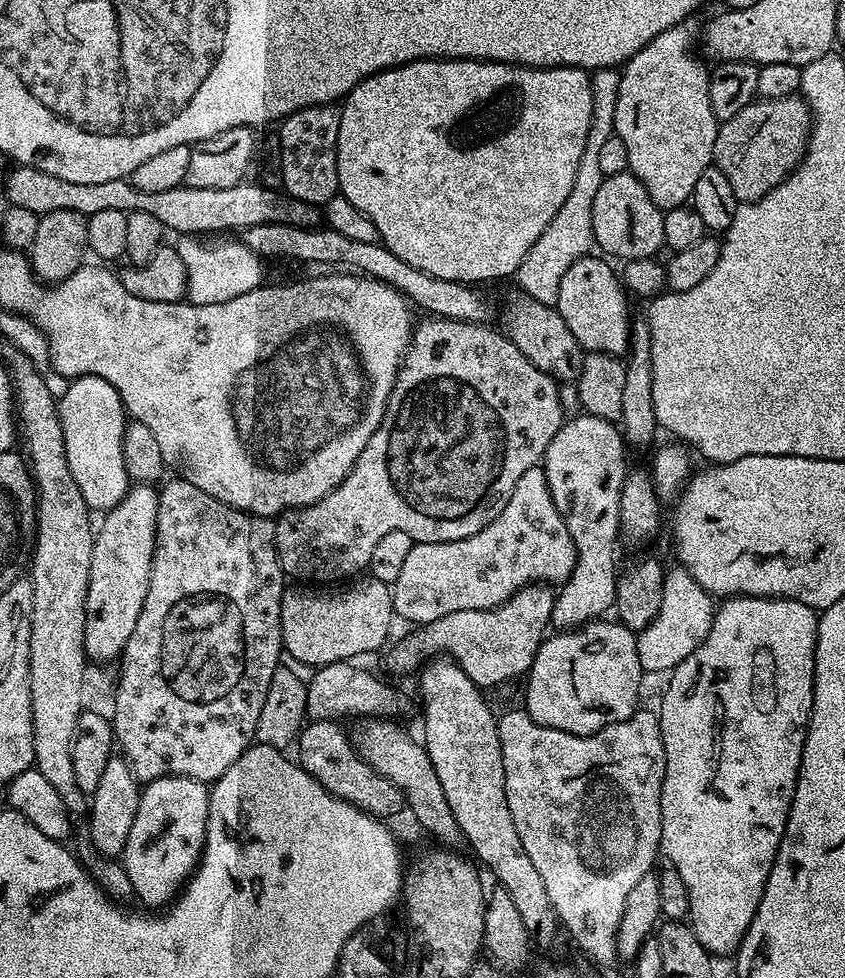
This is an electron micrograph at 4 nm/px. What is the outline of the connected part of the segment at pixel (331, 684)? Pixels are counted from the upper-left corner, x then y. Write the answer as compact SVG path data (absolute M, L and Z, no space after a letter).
M342 660L336 664L328 664L317 667L312 673L311 680L307 681L308 697L305 706L307 708L307 719L330 720L341 718L340 716L356 716L355 718L392 718L395 712L400 712L407 706L408 700L399 696L388 684L383 684L376 676L371 676L364 668L355 668L355 663Z

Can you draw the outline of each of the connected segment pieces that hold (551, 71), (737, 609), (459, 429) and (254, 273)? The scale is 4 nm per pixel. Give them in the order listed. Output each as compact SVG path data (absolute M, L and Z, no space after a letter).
M437 58L434 60L411 60L408 64L400 64L396 68L375 72L373 76L368 76L362 82L358 82L358 86L354 86L354 90L343 97L342 107L339 111L340 125L338 126L336 158L338 182L340 183L339 195L354 202L354 206L358 206L358 210L362 210L362 214L366 214L366 218L370 218L370 222L374 222L374 226L378 226L380 240L391 252L398 254L398 258L402 258L402 262L410 262L410 266L414 266L434 278L446 278L459 284L480 286L483 285L483 280L500 280L503 276L515 277L518 266L522 266L522 258L526 258L526 254L530 254L530 246L534 246L534 242L538 242L538 238L542 235L542 230L546 230L546 226L550 226L550 218L554 218L554 214L558 214L558 210L562 210L562 202L566 202L566 197L574 186L574 177L578 174L578 162L582 162L582 150L586 150L586 134L590 134L590 122L594 114L594 98L592 97L592 77L582 68L531 68L525 64L499 64L493 60L442 60Z
M733 596L725 599L716 609L716 617L710 626L710 634L680 665L673 668L667 677L668 689L660 700L658 715L662 742L664 743L664 781L660 795L660 846L665 861L682 874L686 890L690 894L690 927L698 942L713 957L719 958L729 952L735 953L744 935L748 933L750 922L762 902L778 846L784 837L784 827L788 821L788 812L792 808L792 799L796 789L796 779L800 776L800 763L804 739L808 733L808 719L812 713L814 698L814 666L816 665L816 635L818 634L817 609L806 606L797 600L775 600L769 596Z
M429 315L424 319L428 320L422 321L421 324L419 321L415 325L411 345L404 354L378 430L370 434L370 440L358 454L348 476L336 488L328 491L321 500L307 504L304 508L289 510L275 521L276 553L285 577L296 582L340 582L344 580L343 576L355 577L360 574L355 572L360 572L363 568L365 571L371 565L374 546L378 546L378 542L382 542L382 538L386 538L386 534L394 530L410 534L413 542L418 544L465 540L470 538L470 534L478 534L478 530L494 522L494 518L498 518L498 514L506 510L506 502L510 502L510 494L514 494L518 478L522 478L526 470L537 467L543 461L546 446L550 446L554 434L558 434L558 430L564 425L566 415L559 400L561 385L542 370L538 370L538 366L534 366L534 362L530 362L530 358L526 358L526 354L522 354L522 350L518 350L518 346L514 346L514 342L510 342L503 331L496 329L495 332L494 329L488 328L492 326L487 323L471 324L442 316Z
M184 238L175 245L182 262L186 262L188 279L187 303L210 306L218 302L230 302L241 294L265 283L261 257L251 252L240 238Z

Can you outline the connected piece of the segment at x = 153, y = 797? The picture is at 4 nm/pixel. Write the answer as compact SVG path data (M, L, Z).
M163 776L141 787L138 814L134 814L134 826L126 838L122 866L130 877L135 899L148 904L144 906L149 909L160 910L171 904L200 863L209 791L209 785L189 776Z

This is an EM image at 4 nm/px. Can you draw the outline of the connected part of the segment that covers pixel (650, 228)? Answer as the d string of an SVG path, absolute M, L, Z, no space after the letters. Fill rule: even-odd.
M631 172L606 176L602 186L594 197L594 226L595 247L605 257L617 256L620 262L653 258L665 247L664 243L664 212L646 194L646 186L638 182Z

